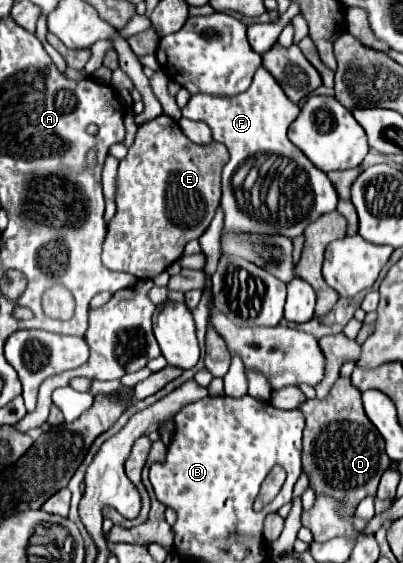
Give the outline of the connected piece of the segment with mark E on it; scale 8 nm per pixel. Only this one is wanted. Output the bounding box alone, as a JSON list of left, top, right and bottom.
[102,115,228,279]

